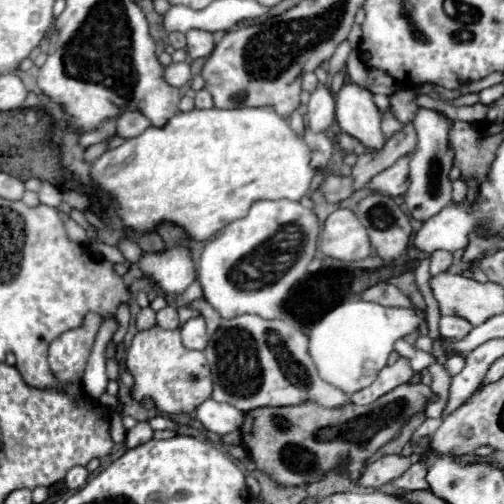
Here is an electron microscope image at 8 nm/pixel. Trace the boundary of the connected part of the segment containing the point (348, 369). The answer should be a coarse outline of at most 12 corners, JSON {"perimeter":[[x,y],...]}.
{"perimeter":[[348,300],[310,328],[324,382],[354,394],[426,316]]}

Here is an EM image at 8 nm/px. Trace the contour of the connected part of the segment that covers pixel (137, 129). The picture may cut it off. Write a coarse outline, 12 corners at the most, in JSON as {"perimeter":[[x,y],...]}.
{"perimeter":[[122,112],[116,136],[134,138],[150,126],[140,112]]}

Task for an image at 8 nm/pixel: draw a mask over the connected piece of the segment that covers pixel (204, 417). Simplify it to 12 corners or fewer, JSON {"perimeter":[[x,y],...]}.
{"perimeter":[[204,400],[194,416],[214,434],[240,430],[244,414]]}

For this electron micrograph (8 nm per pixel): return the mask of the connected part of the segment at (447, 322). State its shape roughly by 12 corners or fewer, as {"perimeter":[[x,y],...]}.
{"perimeter":[[442,316],[440,334],[462,340],[472,324],[460,316]]}

